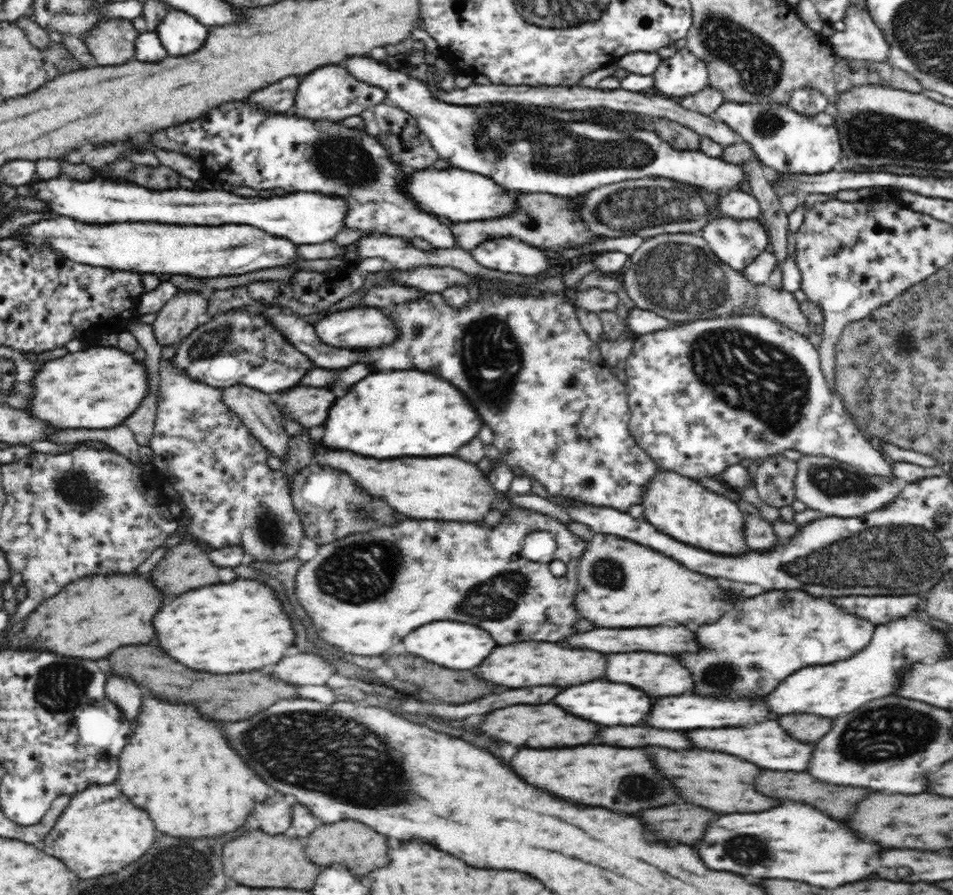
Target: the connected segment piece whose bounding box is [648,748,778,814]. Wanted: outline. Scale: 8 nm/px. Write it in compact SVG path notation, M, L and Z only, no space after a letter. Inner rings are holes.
M648 748L656 762L660 764L660 768L668 774L668 778L682 788L684 798L688 802L694 802L698 806L710 808L714 812L766 812L766 808L776 808L778 800L764 796L762 792L758 792L754 788L754 780L758 780L758 772L762 772L762 768L758 768L756 764L750 764L748 760L738 760L736 756L722 756L720 752L702 752L702 750L688 750L688 752L674 752L668 748Z

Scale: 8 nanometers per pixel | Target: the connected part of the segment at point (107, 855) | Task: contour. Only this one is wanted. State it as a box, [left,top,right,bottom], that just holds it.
[44,783,156,878]

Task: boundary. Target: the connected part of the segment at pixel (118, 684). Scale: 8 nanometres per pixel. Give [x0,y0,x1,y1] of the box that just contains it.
[105,675,146,720]

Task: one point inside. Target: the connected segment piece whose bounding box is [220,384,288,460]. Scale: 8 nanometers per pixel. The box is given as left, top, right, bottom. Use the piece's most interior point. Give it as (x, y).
(257, 411)

